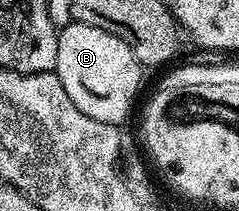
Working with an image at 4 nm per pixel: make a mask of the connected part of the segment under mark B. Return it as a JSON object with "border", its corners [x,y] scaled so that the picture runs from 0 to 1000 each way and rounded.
{"border":[[[293,104],[243,133],[238,289],[222,351],[272,403],[289,479],[356,536],[427,583],[515,592],[548,502],[565,488],[565,445],[582,431],[582,336],[590,308],[556,270],[540,213],[439,137],[389,118]]]}

